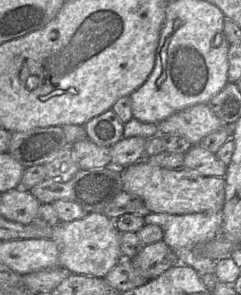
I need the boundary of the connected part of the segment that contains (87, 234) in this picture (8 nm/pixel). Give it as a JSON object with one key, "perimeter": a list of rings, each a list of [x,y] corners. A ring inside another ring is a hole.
{"perimeter":[[[88,213],[84,218],[71,222],[58,222],[52,228],[51,239],[59,249],[59,266],[70,273],[102,277],[122,259],[120,233],[115,220],[103,213]]]}

